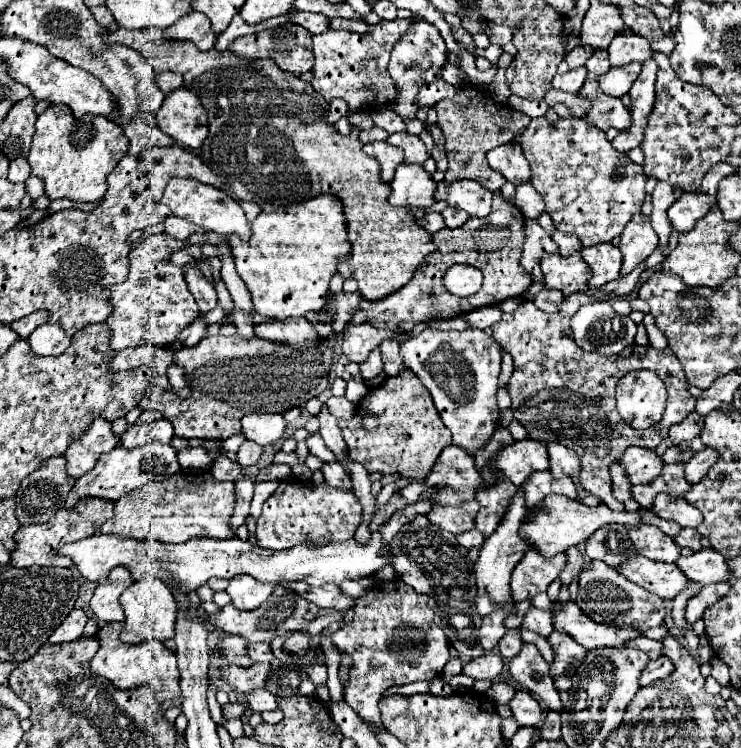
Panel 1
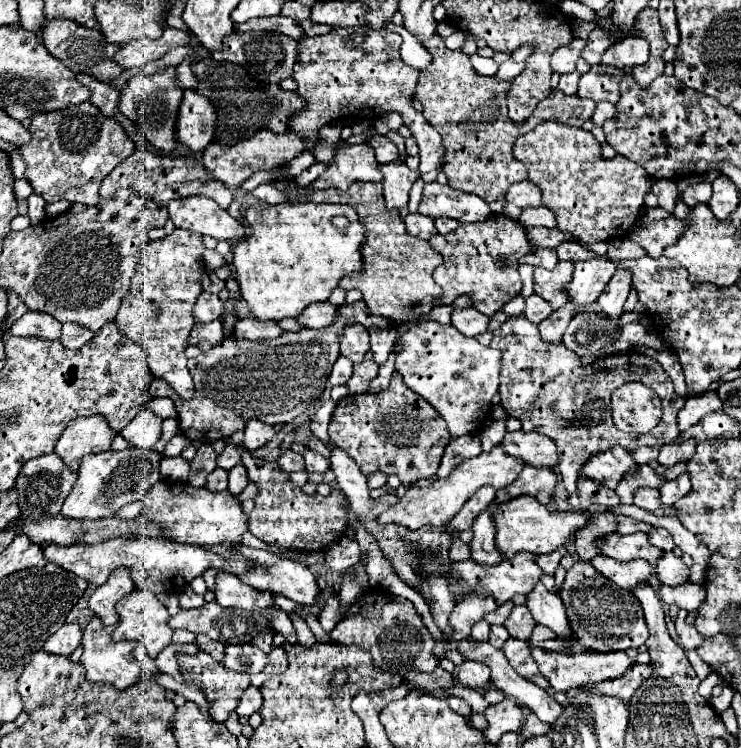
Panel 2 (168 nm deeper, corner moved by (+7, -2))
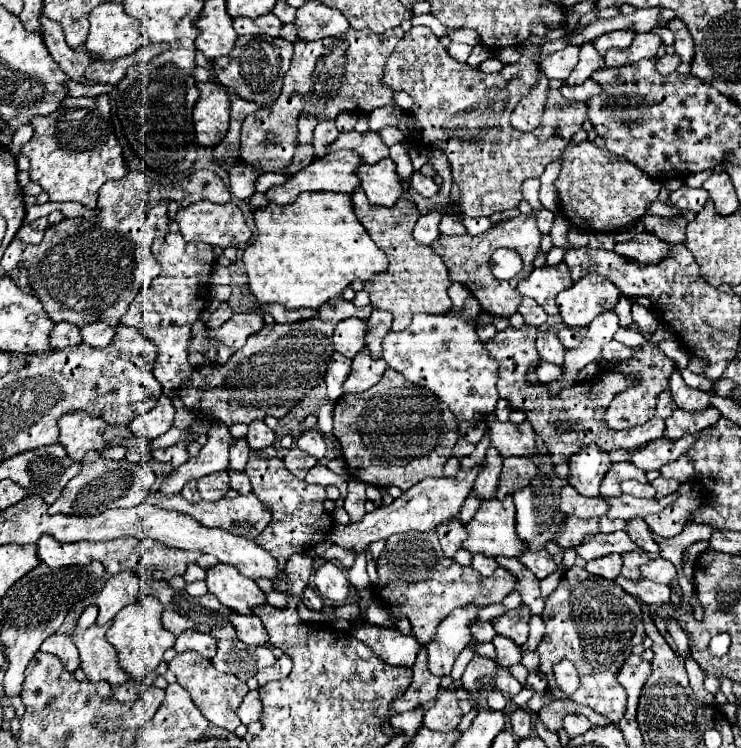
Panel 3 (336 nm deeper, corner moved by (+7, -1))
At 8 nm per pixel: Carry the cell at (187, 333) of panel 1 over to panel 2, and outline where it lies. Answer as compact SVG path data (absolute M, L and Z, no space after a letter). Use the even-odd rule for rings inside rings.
M201 293L199 301L195 301L195 323L209 323L219 319L223 313L223 303L219 301L217 295Z

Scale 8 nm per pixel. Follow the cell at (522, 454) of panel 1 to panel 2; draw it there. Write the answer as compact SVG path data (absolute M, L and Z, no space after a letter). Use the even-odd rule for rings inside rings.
M501 445L493 447L487 453L481 453L473 459L463 459L445 479L437 479L433 481L429 487L413 487L407 489L407 493L397 501L397 505L389 507L385 513L381 513L381 517L377 517L377 521L381 521L381 525L385 523L397 523L401 527L407 529L423 529L423 527L437 527L437 529L445 529L447 523L461 511L461 507L465 505L465 501L481 487L481 485L491 485L495 489L501 489L509 483L513 483L521 471L521 461L515 457L509 457Z

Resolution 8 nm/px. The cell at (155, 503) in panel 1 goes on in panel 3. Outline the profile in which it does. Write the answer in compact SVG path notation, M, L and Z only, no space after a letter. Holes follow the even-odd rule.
M157 490L157 492L153 492L151 496L155 498L155 502L157 502L159 508L177 510L177 512L181 512L181 514L187 514L187 516L195 518L199 524L203 524L203 526L207 526L207 528L223 528L223 530L227 530L227 532L231 532L231 534L237 534L237 536L243 536L243 538L249 538L249 540L253 540L257 534L261 534L263 528L265 528L265 526L269 524L269 520L271 520L269 510L267 510L253 494L249 494L249 496L237 496L237 498L233 498L233 500L223 498L223 500L217 500L217 502L205 502L205 500L201 500L201 502L195 502L195 504L187 502L181 494L167 496L167 494L163 494L163 492Z

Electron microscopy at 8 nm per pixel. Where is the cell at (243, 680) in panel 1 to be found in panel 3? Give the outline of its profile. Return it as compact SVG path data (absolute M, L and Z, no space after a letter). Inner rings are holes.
M181 652L177 654L171 662L169 662L169 670L177 676L177 682L189 692L193 704L201 710L201 714L215 726L221 726L221 728L227 728L227 730L235 730L241 720L237 716L237 708L243 700L243 696L249 692L247 684L243 680L239 680L237 676L231 676L231 674L223 674L219 670L215 670L215 666L203 658L201 654L197 652Z

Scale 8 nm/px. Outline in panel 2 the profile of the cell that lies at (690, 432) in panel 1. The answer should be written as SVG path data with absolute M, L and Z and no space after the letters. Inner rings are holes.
M687 439L687 441L681 441L681 443L663 445L661 451L659 451L657 461L663 467L673 467L677 463L687 463L689 457L693 457L695 445L697 445L697 441L693 441L693 439Z

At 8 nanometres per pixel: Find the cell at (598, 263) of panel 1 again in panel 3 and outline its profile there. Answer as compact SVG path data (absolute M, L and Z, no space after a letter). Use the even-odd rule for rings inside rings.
M593 272L585 274L571 288L559 292L557 306L563 322L571 328L587 326L599 312L615 308L621 294L609 280Z

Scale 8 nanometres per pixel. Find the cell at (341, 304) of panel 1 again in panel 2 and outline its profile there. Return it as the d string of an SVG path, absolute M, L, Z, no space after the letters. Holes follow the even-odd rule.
M323 301L323 303L309 305L301 313L301 317L297 317L295 321L309 329L323 329L323 327L331 325L335 319L337 319L337 307L333 307L329 301Z

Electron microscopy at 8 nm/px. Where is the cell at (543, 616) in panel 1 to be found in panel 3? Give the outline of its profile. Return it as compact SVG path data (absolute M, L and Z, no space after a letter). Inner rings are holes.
M519 608L517 612L507 612L493 620L493 628L497 634L507 636L523 646L529 636L529 612L525 608Z

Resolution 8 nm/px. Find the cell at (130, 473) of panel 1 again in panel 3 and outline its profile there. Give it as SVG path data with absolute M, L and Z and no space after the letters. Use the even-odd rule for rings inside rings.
M89 450L81 464L83 470L63 488L61 496L49 506L49 514L95 516L109 508L133 508L145 500L155 484L155 472L145 462L111 460L103 458L99 452Z

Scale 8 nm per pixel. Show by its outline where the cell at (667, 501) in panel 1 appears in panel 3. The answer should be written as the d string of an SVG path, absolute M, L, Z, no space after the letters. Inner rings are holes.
M627 480L627 482L621 482L621 490L623 494L631 494L635 498L655 498L655 490L649 482L641 484L637 480Z

